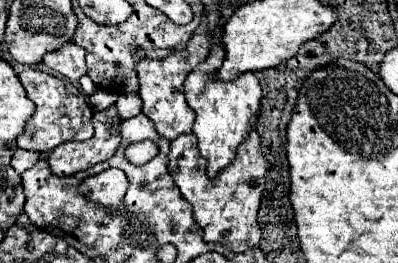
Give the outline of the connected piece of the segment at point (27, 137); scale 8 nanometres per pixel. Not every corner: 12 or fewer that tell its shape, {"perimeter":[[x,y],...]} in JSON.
{"perimeter":[[39,68],[19,80],[37,106],[19,148],[49,152],[93,136],[93,110],[71,82]]}

